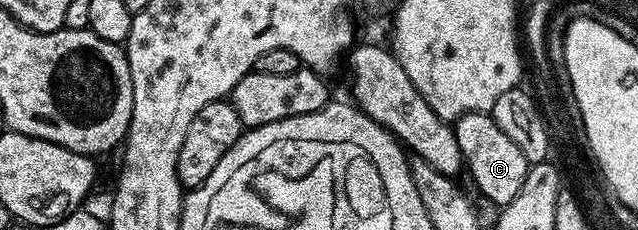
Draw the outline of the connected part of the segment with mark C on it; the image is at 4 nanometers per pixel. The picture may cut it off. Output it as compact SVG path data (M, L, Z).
M463 111L458 121L453 121L452 127L456 134L456 142L460 146L460 154L465 171L470 171L474 184L497 206L504 206L520 194L520 186L524 186L527 163L524 154L520 154L520 146L496 126L490 112Z

